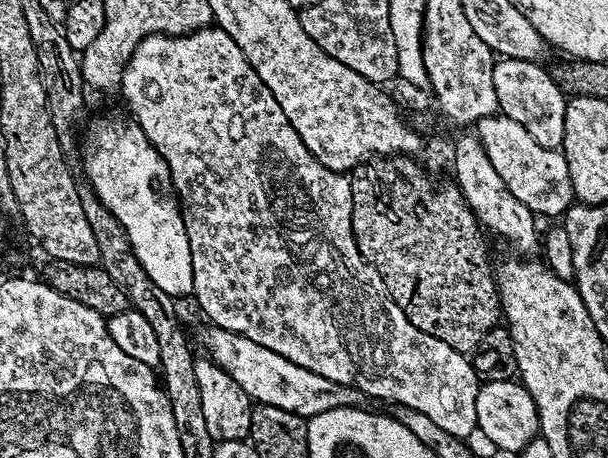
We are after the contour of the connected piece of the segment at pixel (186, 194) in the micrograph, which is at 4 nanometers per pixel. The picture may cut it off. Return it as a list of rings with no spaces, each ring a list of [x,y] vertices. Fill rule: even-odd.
[[[208,26],[181,36],[159,33],[145,37],[123,68],[119,92],[132,112],[130,115],[169,166],[182,210],[182,221],[185,222],[185,234],[189,234],[189,254],[193,258],[193,300],[199,303],[200,310],[211,319],[208,321],[214,327],[253,338],[253,342],[273,350],[273,354],[281,354],[281,358],[289,358],[289,362],[297,362],[297,366],[305,366],[305,370],[313,370],[313,374],[321,374],[321,378],[353,386],[369,398],[380,396],[391,404],[404,404],[413,410],[421,410],[425,418],[437,422],[437,426],[450,436],[467,438],[476,431],[477,394],[481,381],[470,359],[464,353],[453,350],[453,346],[417,330],[401,306],[393,302],[381,274],[377,274],[375,267],[359,253],[351,229],[353,190],[350,175],[329,170],[313,158],[305,142],[301,142],[297,130],[293,130],[289,118],[285,118],[285,110],[281,110],[273,92],[261,81],[237,42],[233,42],[223,28]]]

